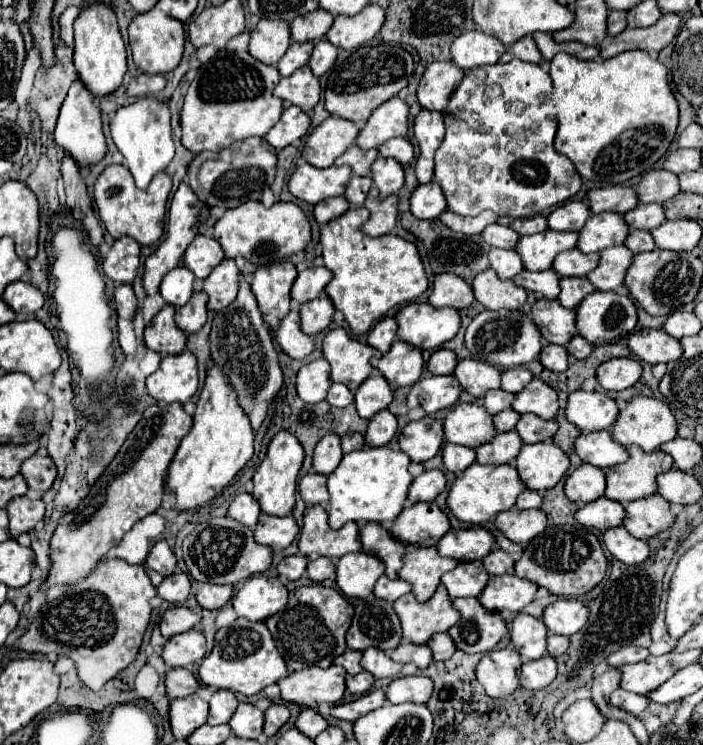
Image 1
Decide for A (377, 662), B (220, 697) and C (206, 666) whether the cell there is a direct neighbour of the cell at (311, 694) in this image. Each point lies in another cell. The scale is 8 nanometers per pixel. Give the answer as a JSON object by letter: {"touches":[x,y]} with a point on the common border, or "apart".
{"A":"apart","B":"apart","C":{"touches":[284,677]}}

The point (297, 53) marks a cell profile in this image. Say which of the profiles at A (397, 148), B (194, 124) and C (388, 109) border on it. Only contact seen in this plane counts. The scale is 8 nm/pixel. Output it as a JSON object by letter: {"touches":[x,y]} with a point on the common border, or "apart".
{"A":"apart","B":{"touches":[278,71]},"C":"apart"}

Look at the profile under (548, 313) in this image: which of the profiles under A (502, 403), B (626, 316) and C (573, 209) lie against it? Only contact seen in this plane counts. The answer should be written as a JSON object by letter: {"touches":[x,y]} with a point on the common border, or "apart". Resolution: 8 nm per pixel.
{"A":"apart","B":{"touches":[575,321]},"C":"apart"}

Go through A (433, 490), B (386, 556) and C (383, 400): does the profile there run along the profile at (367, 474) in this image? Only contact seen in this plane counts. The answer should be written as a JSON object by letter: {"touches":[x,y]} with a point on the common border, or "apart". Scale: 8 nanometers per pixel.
{"A":{"touches":[407,491]},"B":{"touches":[370,521]},"C":"apart"}

